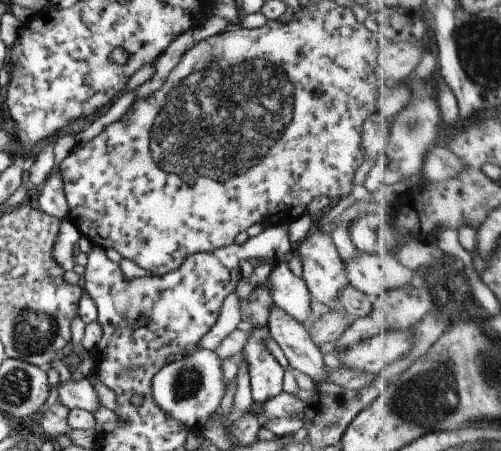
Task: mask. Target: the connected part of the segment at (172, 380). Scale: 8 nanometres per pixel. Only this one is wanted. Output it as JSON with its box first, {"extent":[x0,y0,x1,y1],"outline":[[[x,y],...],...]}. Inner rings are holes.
{"extent":[151,348,227,430],"outline":[[[199,348],[197,353],[168,363],[153,376],[151,395],[153,401],[173,419],[187,425],[191,430],[202,430],[213,416],[225,393],[227,385],[223,381],[222,360],[214,351]]]}

